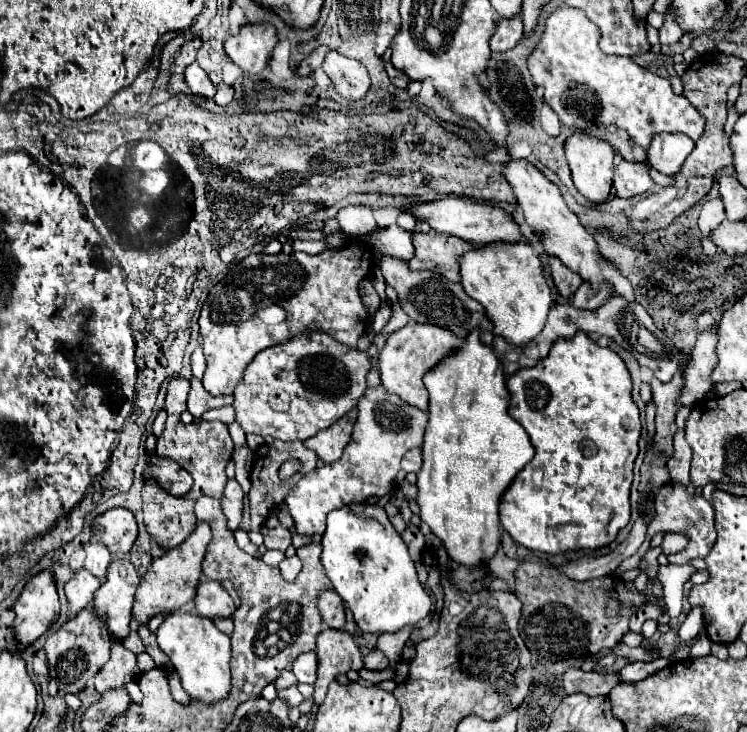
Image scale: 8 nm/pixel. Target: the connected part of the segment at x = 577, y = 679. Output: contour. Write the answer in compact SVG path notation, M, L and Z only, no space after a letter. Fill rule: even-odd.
M568 668L562 674L562 686L566 694L584 692L588 696L606 696L610 688L616 686L618 682L620 682L618 672L598 674L598 672L584 672L580 668Z

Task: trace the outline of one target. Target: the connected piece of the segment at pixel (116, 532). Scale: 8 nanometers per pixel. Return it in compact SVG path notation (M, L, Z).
M126 508L106 510L92 522L92 532L96 540L106 542L110 552L128 552L138 538L136 516Z

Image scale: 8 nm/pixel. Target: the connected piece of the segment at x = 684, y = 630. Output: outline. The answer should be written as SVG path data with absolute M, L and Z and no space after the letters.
M692 608L690 610L690 614L686 616L686 620L684 620L684 624L680 626L680 630L678 630L678 634L680 634L680 638L682 638L682 642L688 642L688 640L692 640L700 630L704 628L704 618L702 618L702 610L698 610L698 608Z

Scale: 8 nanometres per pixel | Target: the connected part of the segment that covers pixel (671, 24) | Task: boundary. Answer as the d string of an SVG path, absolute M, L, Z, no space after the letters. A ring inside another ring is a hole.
M666 14L666 22L660 28L660 44L664 44L664 46L666 44L676 44L682 36L684 36L684 32L676 26L674 18L670 14Z

